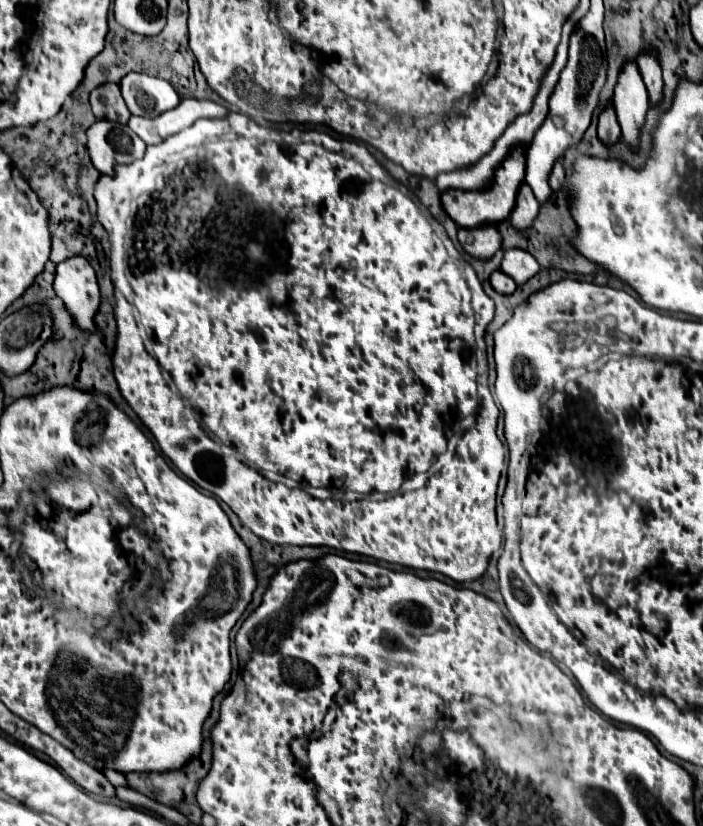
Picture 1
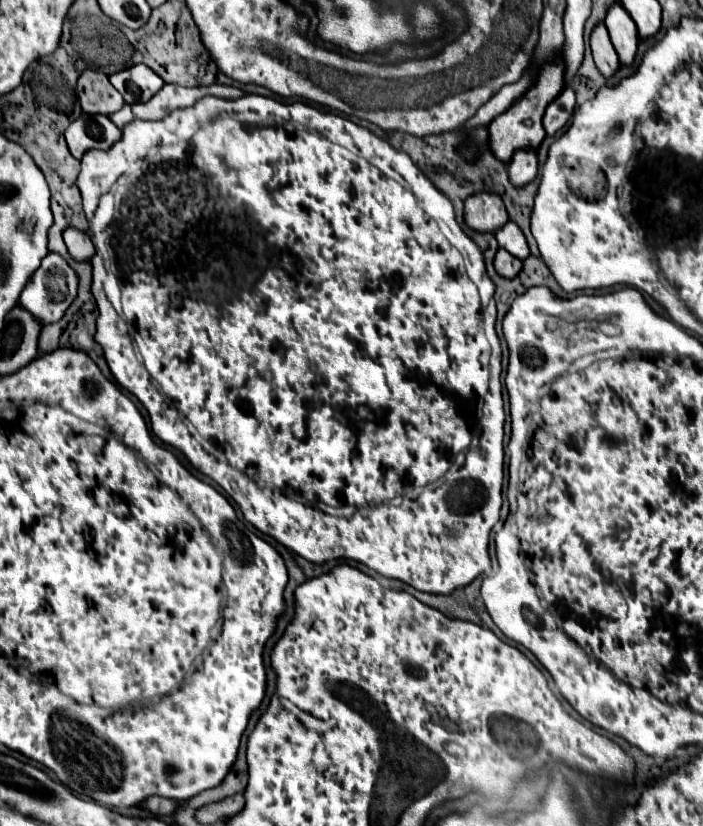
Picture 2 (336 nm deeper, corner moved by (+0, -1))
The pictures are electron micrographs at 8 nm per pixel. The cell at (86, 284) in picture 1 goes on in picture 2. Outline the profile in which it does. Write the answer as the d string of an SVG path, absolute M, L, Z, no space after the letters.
M66 229L62 235L64 235L64 243L74 259L88 261L94 255L94 245L92 245L88 233L84 233L80 229Z

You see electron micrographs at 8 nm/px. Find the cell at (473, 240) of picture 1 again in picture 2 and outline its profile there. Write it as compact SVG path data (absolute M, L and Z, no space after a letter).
M476 193L468 197L464 207L466 225L474 231L494 233L508 221L508 213L504 209L502 199L496 193Z

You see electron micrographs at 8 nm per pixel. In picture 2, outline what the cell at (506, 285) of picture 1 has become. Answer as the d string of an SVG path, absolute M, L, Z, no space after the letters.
M498 249L496 259L494 259L494 267L496 267L496 271L498 271L502 277L512 279L512 277L516 277L516 275L520 273L522 261L516 259L516 257L512 257L506 249Z

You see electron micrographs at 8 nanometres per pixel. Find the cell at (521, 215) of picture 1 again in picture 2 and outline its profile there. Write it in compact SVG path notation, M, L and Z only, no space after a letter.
M520 149L512 155L508 163L508 175L512 185L526 185L538 175L538 159L536 151L532 149Z

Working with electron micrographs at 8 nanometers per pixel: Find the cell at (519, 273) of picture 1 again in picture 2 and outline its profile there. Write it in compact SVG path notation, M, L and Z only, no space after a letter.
M508 221L506 225L502 225L502 227L496 231L496 239L498 239L500 247L504 247L506 251L510 251L510 253L512 253L514 257L518 257L520 261L524 261L524 259L530 255L526 237L524 237L522 229L520 229L514 221Z

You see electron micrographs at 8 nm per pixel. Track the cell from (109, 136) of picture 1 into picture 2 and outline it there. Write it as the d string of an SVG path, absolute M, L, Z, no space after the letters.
M82 113L76 121L70 123L64 137L70 153L76 159L82 159L88 149L110 149L120 139L120 133L122 131L106 115Z

